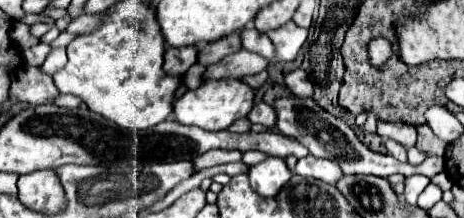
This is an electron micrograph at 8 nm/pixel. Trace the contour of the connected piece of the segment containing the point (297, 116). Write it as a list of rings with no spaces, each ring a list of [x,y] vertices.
[[[283,97],[277,99],[273,103],[273,107],[277,109],[277,129],[287,135],[297,139],[301,145],[305,145],[309,149],[311,155],[321,157],[321,159],[329,159],[339,163],[339,167],[343,169],[345,175],[375,175],[375,177],[389,177],[393,173],[401,173],[406,177],[412,174],[423,174],[429,178],[438,173],[445,171],[445,157],[429,157],[418,166],[413,166],[408,162],[402,163],[397,161],[391,155],[383,155],[377,151],[371,151],[365,143],[359,141],[359,137],[355,135],[355,131],[343,121],[333,117],[331,113],[319,109],[319,105],[315,105],[313,99],[301,99],[301,97]]]

